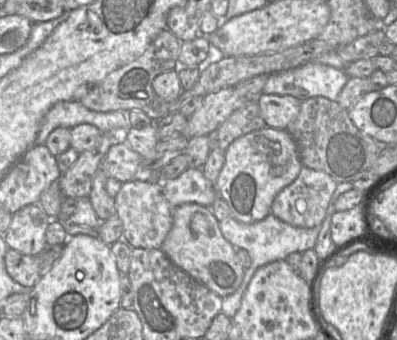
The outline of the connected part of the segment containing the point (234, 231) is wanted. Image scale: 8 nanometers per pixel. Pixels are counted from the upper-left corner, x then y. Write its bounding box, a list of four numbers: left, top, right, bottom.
[219,213,320,319]

